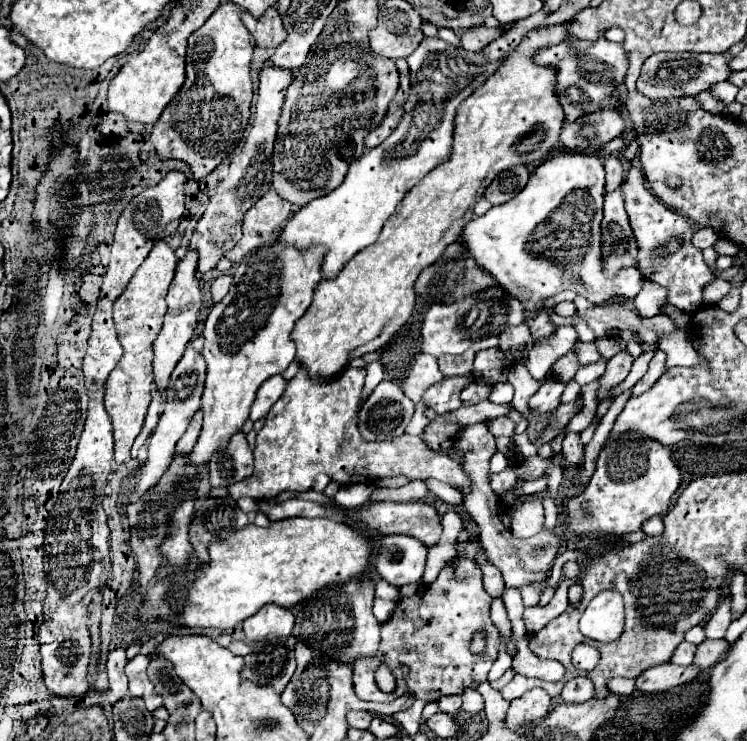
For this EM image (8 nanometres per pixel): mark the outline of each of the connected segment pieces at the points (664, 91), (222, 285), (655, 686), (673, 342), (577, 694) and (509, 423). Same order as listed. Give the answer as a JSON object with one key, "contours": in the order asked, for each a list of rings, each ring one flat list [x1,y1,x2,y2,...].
{"contours":[[[659,52,645,60,641,66,641,76,637,80,639,92,647,94,651,100,663,98,677,98,677,96,697,96,699,92,707,90,709,86,727,80,731,76,731,52,711,54,711,52]],[[217,276,217,278,211,282,213,302,221,302,223,296,229,292,229,286,231,286,231,276]],[[659,664,655,668,649,668,637,678,637,688,647,694,665,692,675,686,681,686,685,682,691,682,701,670,697,666,677,666,677,664]],[[677,330,673,334,669,334,667,338,661,340,659,348,663,352,667,352,667,368,673,368,673,366,699,366,703,362,703,356,691,346,689,338,687,338,687,332,683,330]],[[579,676,579,678,573,678,565,684,563,692,561,692,561,702,587,702,589,698,593,698,593,684,591,680]],[[499,416,499,418,491,420,489,428,491,428,493,436,509,436,511,438,515,434,515,422,507,416]]]}

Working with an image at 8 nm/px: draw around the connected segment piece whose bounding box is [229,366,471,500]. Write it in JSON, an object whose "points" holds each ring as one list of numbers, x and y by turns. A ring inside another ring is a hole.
{"points":[[347,366,345,370,341,370,337,376,329,380,317,380,305,368,299,368,297,376,289,380,283,396,269,410,263,428,257,432,257,446,253,452,255,454,253,476,229,486,229,494,235,500,243,496,249,496,253,500,269,500,285,490,293,490,293,492,311,490,311,484,317,474,329,474,331,480,337,482,339,486,349,486,357,482,373,484,391,476,407,476,407,478,421,478,421,480,437,478,449,486,459,486,461,494,465,496,471,488,469,486,471,480,467,472,449,456,429,450,419,436,403,434,401,438,397,438,397,442,375,442,375,444,361,440,361,434,357,430,357,414,359,414,363,384,365,384,365,368]]}

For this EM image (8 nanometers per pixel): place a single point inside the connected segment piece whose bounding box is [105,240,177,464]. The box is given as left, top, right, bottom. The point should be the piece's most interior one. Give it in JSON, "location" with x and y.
{"location":[138,312]}

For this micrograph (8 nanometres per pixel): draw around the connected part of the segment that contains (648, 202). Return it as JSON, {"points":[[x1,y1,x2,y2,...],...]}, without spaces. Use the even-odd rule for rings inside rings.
{"points":[[627,174,627,178,621,184,621,194,623,194,623,200,625,200,625,210,627,210,629,220,631,220,631,228,635,232,635,238,637,238,637,244,639,244,639,264,637,264,637,268,641,270,645,280,657,282,663,288,667,288,669,304,673,304,673,306,677,306,679,310,685,310,685,312,695,312,695,308,699,308,703,304,705,286,709,282,717,280,717,274,705,264,705,260,701,256,701,250,691,246,691,236,693,236,691,222,685,216,681,216,681,214,673,212,671,208,667,208,665,204,661,204,659,198,655,198,645,188,641,178,633,178,633,176],[677,238,683,238,683,240,679,240,681,242,679,250,659,256,659,252,667,246,667,242,677,240]]}

